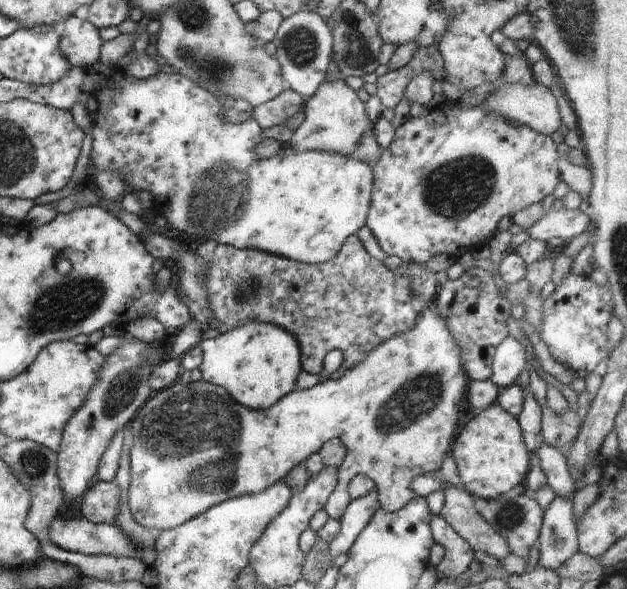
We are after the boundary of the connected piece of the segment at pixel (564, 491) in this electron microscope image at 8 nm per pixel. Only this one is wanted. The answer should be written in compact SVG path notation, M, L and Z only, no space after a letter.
M543 443L537 448L533 462L542 468L547 478L546 484L553 488L556 495L573 498L575 480L570 477L569 462L561 449Z

